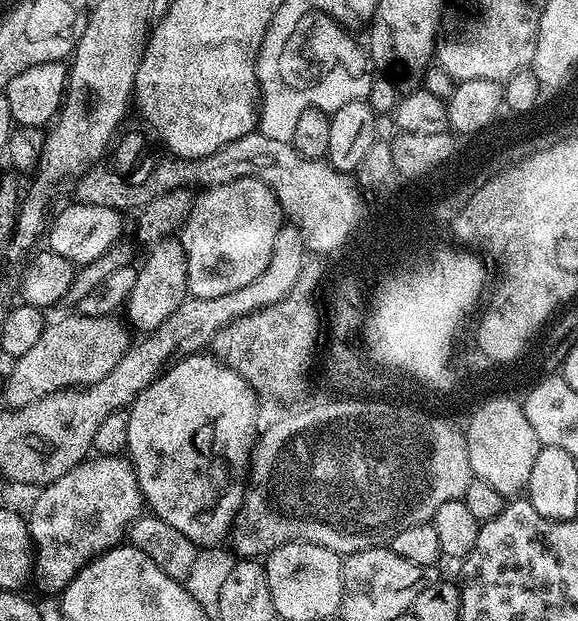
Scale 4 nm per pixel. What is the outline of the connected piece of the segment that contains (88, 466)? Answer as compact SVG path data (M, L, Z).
M123 455L88 456L86 461L73 467L73 471L65 471L61 479L42 486L36 493L39 494L31 505L31 513L26 514L33 546L33 565L40 587L55 595L62 594L93 558L116 548L145 509L135 468Z

